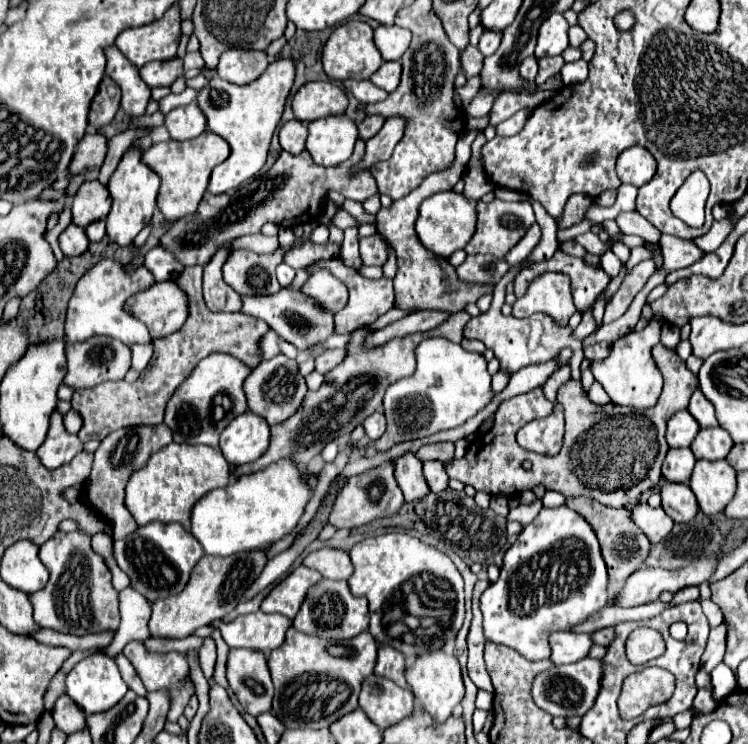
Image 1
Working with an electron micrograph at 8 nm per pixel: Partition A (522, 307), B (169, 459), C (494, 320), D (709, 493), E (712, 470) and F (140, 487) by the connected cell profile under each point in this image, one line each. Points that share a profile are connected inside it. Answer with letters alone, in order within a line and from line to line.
A
B F
C
D E

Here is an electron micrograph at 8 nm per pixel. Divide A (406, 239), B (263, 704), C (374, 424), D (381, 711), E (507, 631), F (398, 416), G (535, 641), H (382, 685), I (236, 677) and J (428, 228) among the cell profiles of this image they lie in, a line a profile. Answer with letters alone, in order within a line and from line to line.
A
B I
C
D H
E G
F
J

